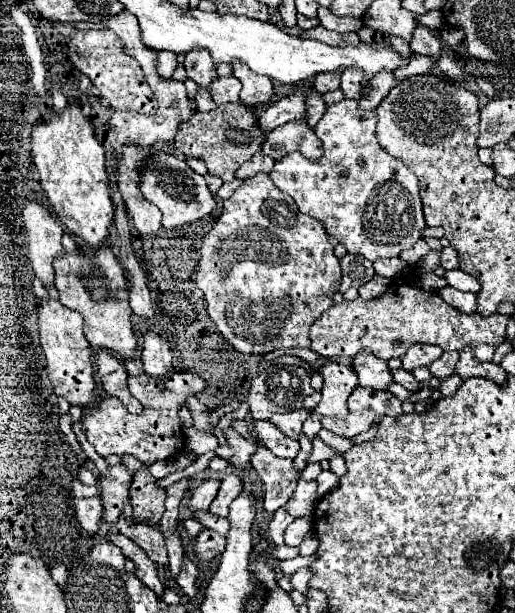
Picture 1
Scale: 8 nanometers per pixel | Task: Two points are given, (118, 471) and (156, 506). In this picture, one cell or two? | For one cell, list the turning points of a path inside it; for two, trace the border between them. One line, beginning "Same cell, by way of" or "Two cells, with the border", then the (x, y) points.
Two cells, with the border (134, 474), (129, 489), (129, 495), (130, 502), (132, 505), (132, 514), (130, 514), (130, 516), (135, 523)

